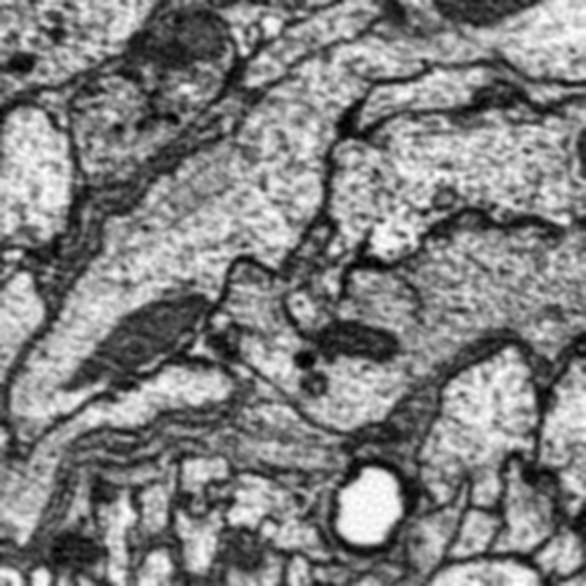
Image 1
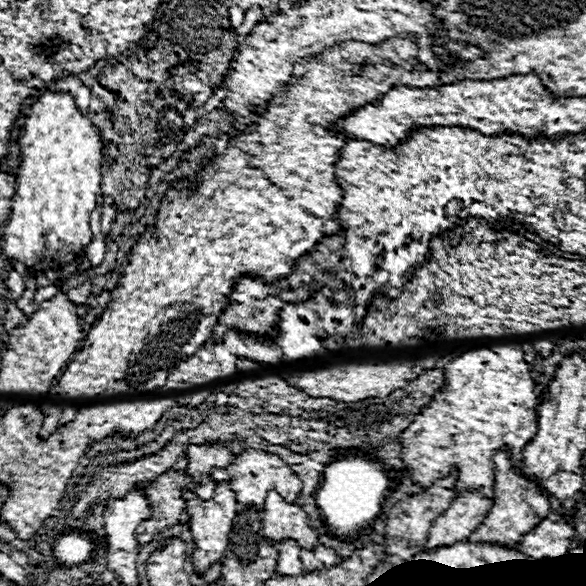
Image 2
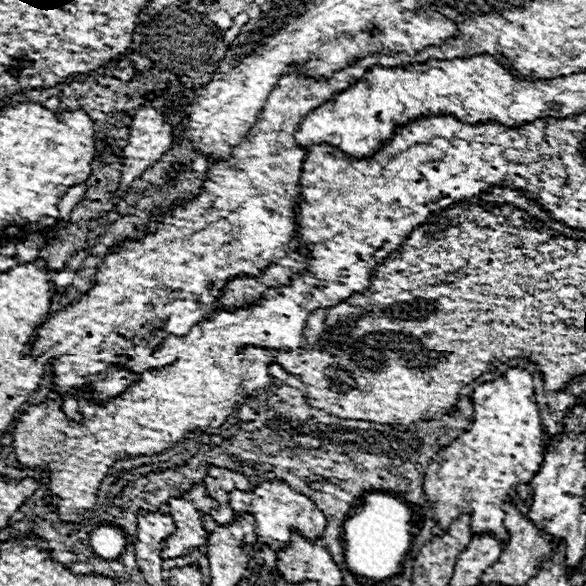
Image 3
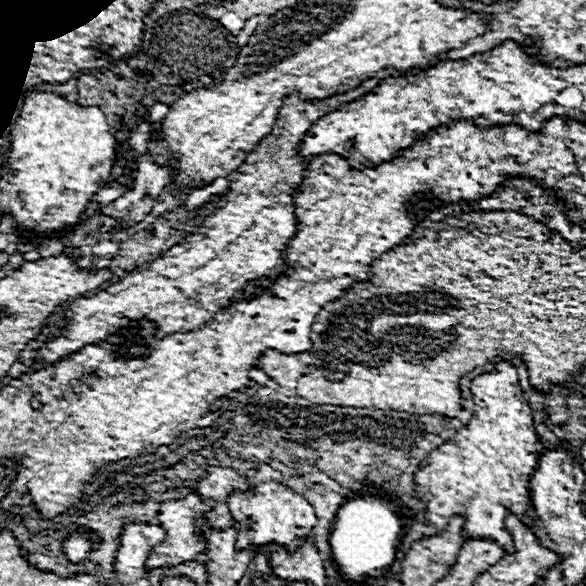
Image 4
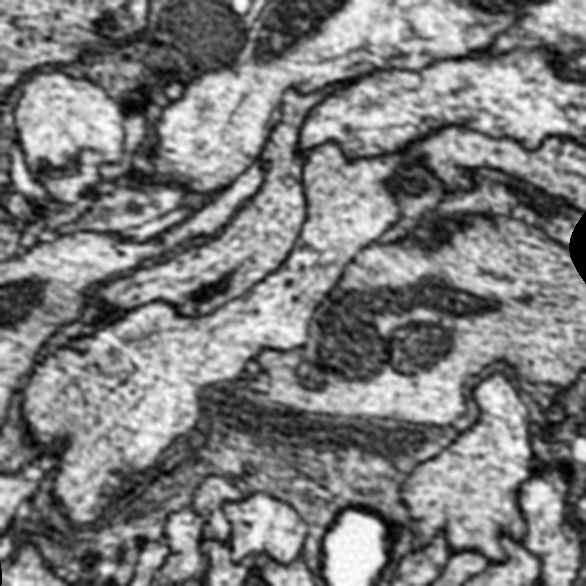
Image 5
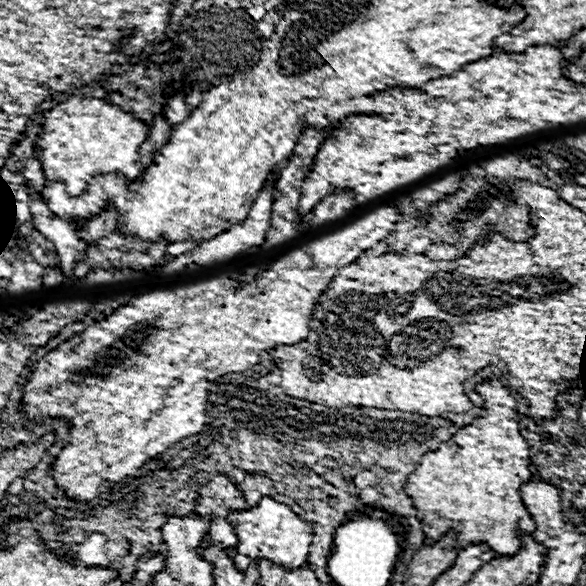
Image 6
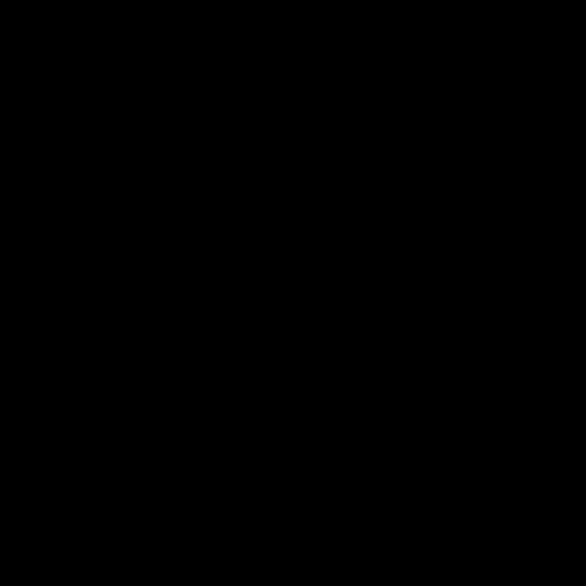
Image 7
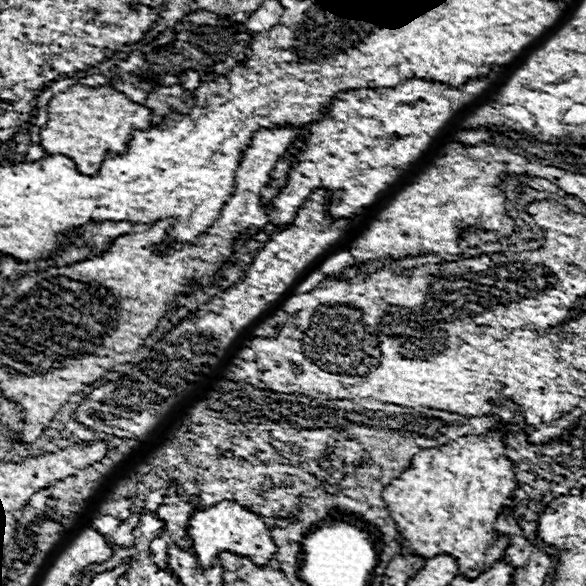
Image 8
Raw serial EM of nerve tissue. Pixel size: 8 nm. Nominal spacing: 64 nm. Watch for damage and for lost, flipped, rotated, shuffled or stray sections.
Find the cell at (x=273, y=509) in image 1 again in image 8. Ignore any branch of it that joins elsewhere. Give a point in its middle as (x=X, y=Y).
(x=228, y=527)

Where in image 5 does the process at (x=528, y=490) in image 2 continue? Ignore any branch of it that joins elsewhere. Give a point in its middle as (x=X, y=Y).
(x=501, y=581)

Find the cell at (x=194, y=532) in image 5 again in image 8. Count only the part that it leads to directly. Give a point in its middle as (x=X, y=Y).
(x=149, y=523)

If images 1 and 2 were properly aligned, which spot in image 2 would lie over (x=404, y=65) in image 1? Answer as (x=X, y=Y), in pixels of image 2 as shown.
(x=426, y=74)

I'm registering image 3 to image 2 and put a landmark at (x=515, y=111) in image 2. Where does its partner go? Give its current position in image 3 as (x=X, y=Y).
(x=481, y=91)

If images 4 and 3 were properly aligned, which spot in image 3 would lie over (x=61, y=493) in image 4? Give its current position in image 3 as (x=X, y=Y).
(x=88, y=492)

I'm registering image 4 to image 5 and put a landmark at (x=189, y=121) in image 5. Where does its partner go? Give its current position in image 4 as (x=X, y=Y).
(x=171, y=134)

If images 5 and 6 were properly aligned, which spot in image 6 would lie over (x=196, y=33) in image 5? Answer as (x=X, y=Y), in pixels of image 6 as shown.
(x=217, y=38)

